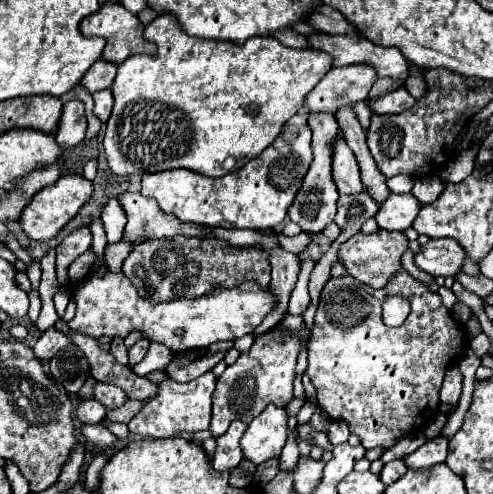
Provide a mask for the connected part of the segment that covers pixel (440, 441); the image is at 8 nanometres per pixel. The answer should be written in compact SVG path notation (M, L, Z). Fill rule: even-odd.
M442 435L428 439L422 447L418 447L414 453L404 457L404 463L408 469L424 469L424 467L432 467L436 463L442 463L448 455L448 439L444 439Z

